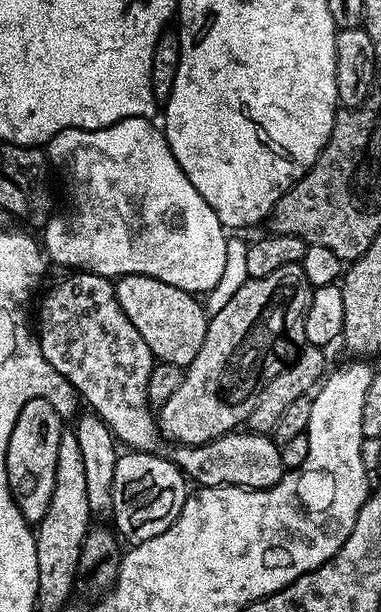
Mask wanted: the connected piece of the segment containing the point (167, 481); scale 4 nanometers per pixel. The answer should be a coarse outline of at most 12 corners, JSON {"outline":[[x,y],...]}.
{"outline":[[121,453],[113,525],[127,543],[173,524],[189,481],[167,455]]}

